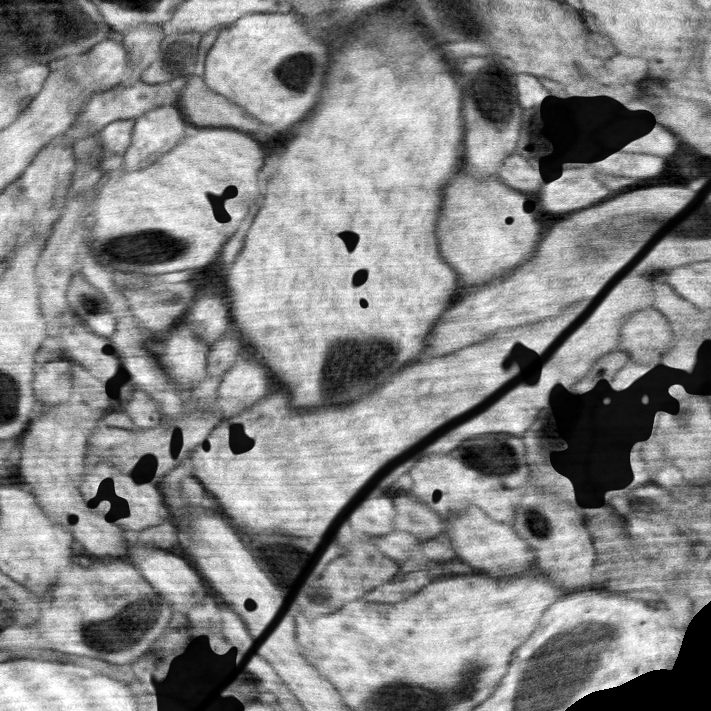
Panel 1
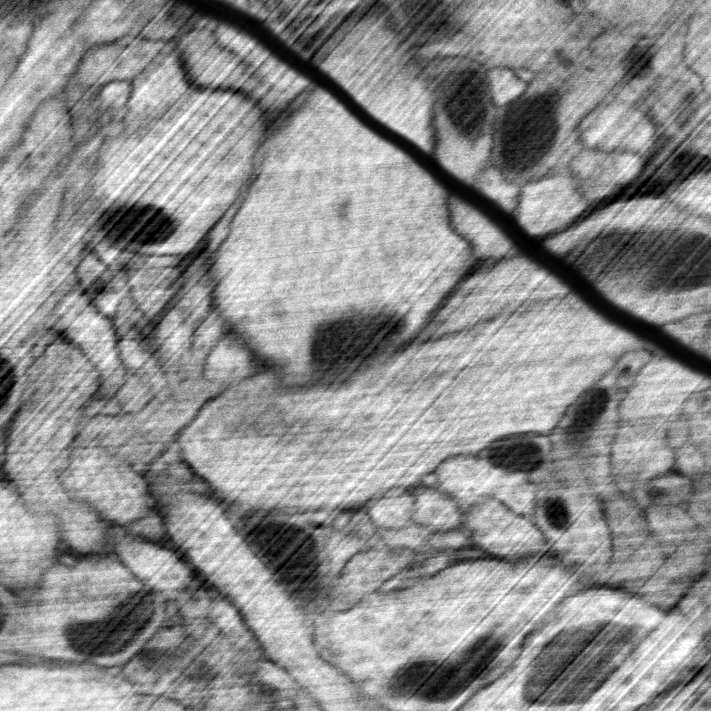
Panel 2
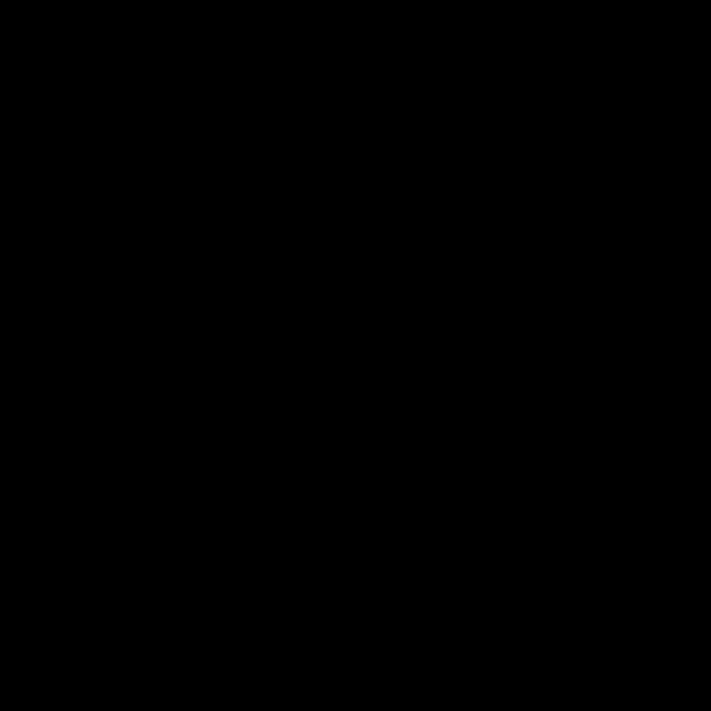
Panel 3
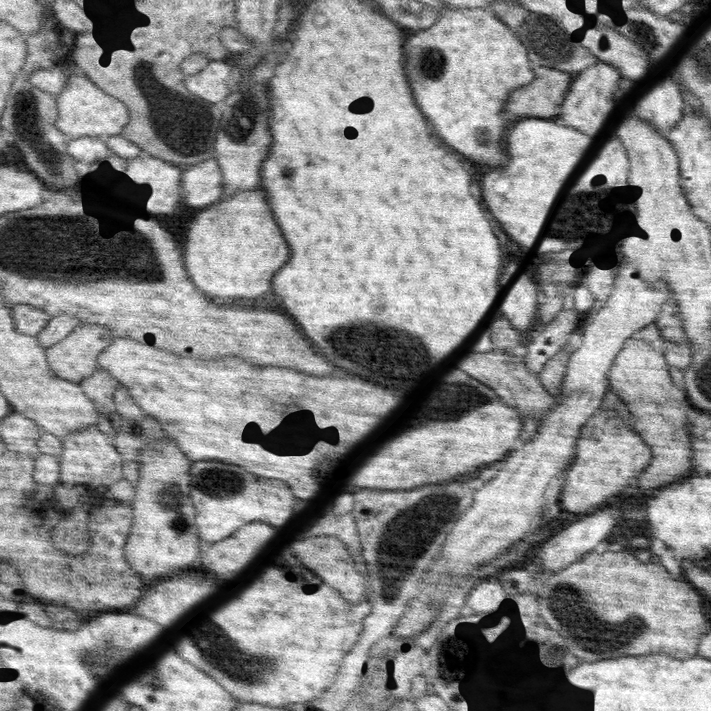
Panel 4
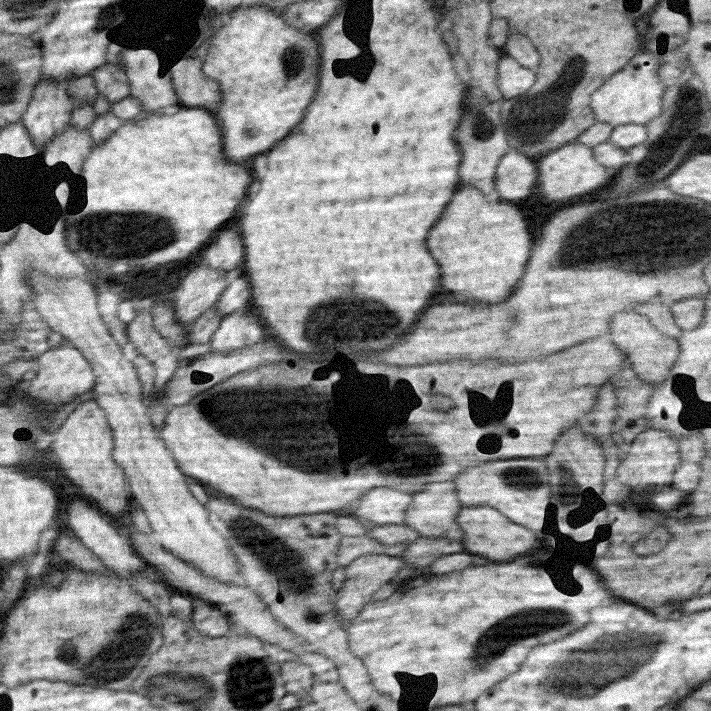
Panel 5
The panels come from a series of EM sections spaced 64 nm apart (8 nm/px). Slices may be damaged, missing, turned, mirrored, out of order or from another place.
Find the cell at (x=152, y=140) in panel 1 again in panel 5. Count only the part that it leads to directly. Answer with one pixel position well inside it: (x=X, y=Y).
(x=151, y=83)

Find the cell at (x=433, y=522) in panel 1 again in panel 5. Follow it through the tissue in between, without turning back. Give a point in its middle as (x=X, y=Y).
(x=432, y=513)

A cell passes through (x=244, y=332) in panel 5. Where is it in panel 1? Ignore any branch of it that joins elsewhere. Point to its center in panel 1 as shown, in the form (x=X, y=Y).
(x=243, y=386)

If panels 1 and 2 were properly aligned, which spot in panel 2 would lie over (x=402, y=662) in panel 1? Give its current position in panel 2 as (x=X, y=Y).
(x=416, y=642)

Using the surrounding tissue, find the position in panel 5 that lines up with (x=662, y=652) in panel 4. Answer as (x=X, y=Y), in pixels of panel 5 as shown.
(x=41, y=684)

